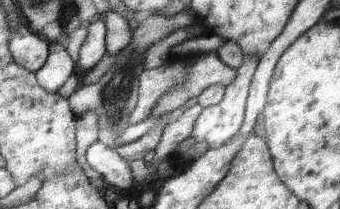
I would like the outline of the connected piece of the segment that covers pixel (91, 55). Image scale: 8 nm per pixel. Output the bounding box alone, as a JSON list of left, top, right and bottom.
[78,19,108,69]

